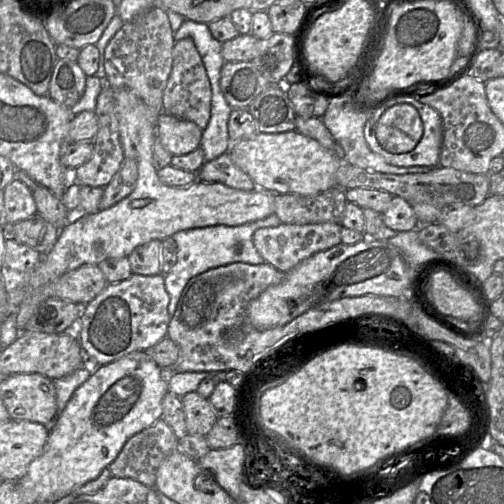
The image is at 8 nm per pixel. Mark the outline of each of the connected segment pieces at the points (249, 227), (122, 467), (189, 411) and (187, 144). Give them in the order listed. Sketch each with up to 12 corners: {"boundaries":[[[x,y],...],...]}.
{"boundaries":[[[273,213],[238,226],[182,230],[164,274],[170,320],[191,278],[235,262],[265,263],[253,244]],[[165,421],[132,436],[108,466],[112,476],[154,488],[179,450]],[[196,391],[181,397],[188,434],[205,437],[219,418]],[[161,113],[156,136],[172,155],[200,147],[194,122]]]}

